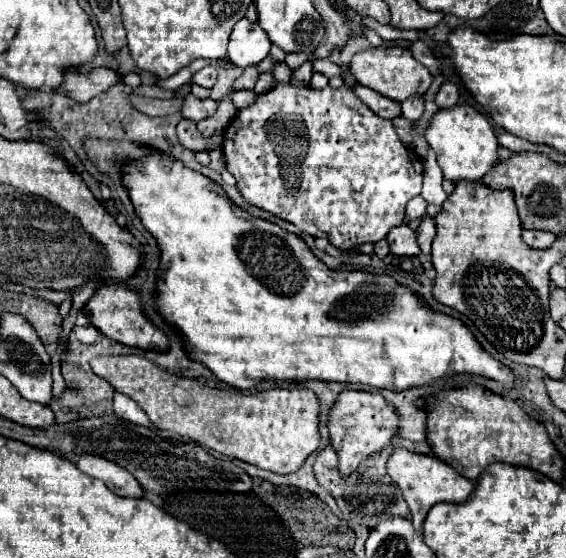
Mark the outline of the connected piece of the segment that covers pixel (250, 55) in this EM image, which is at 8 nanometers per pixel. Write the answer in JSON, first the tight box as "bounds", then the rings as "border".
{"bounds":[228,19,272,69],"border":[[[240,19],[230,35],[228,41],[228,59],[246,69],[248,65],[258,65],[270,53],[272,41],[260,29],[258,23],[250,23],[248,19]]]}

